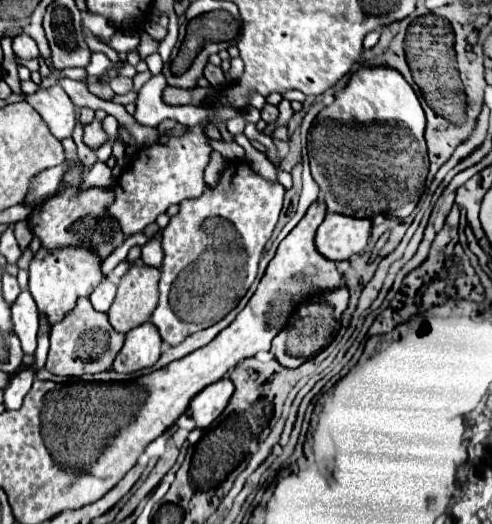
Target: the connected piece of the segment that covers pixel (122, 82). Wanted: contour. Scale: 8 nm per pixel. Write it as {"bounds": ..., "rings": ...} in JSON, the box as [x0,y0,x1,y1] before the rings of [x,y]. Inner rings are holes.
{"bounds":[109,76,132,94],"rings":[[[116,76],[110,79],[109,85],[116,94],[128,94],[132,90],[132,80],[126,76]]]}

